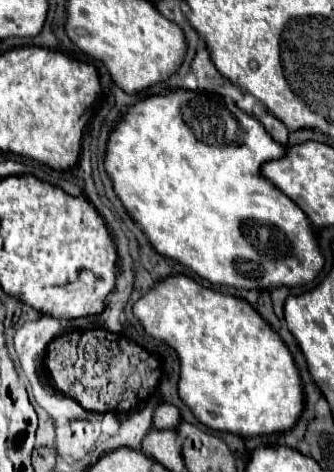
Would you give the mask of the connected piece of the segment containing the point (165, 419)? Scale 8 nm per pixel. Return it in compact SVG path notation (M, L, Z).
M160 403L154 411L154 427L156 429L176 429L180 423L180 409L170 403Z

